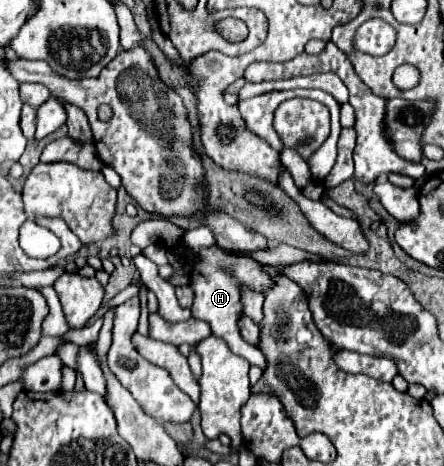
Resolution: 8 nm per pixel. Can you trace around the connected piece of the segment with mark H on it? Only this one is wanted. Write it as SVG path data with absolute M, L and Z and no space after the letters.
M210 246L210 248L202 248L198 252L200 260L196 260L192 264L192 272L190 272L190 288L194 290L194 302L192 302L192 316L198 320L204 320L210 324L212 334L216 338L222 338L228 348L232 348L232 352L236 352L238 356L244 356L250 364L258 366L258 368L266 368L266 358L262 356L260 350L252 348L242 336L240 336L240 316L244 314L242 308L242 288L254 288L260 294L268 292L270 288L274 288L274 278L262 268L262 264L258 264L254 258L250 256L238 256L238 254L230 254L220 246Z

